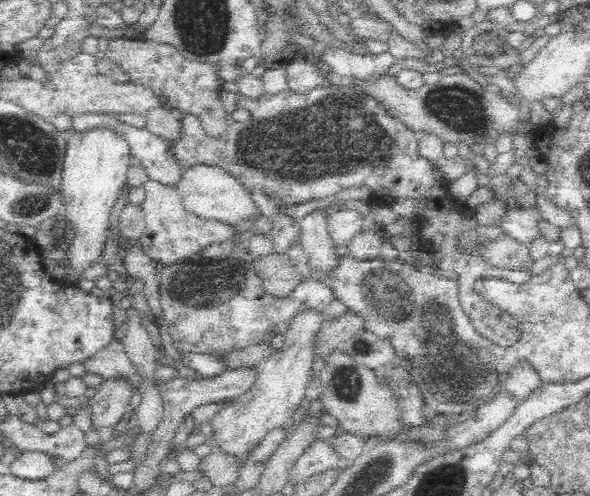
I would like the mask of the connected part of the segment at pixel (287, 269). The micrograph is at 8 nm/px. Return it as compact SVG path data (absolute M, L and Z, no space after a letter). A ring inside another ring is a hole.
M272 253L256 258L255 269L262 280L264 291L279 299L292 296L302 279L288 255Z

